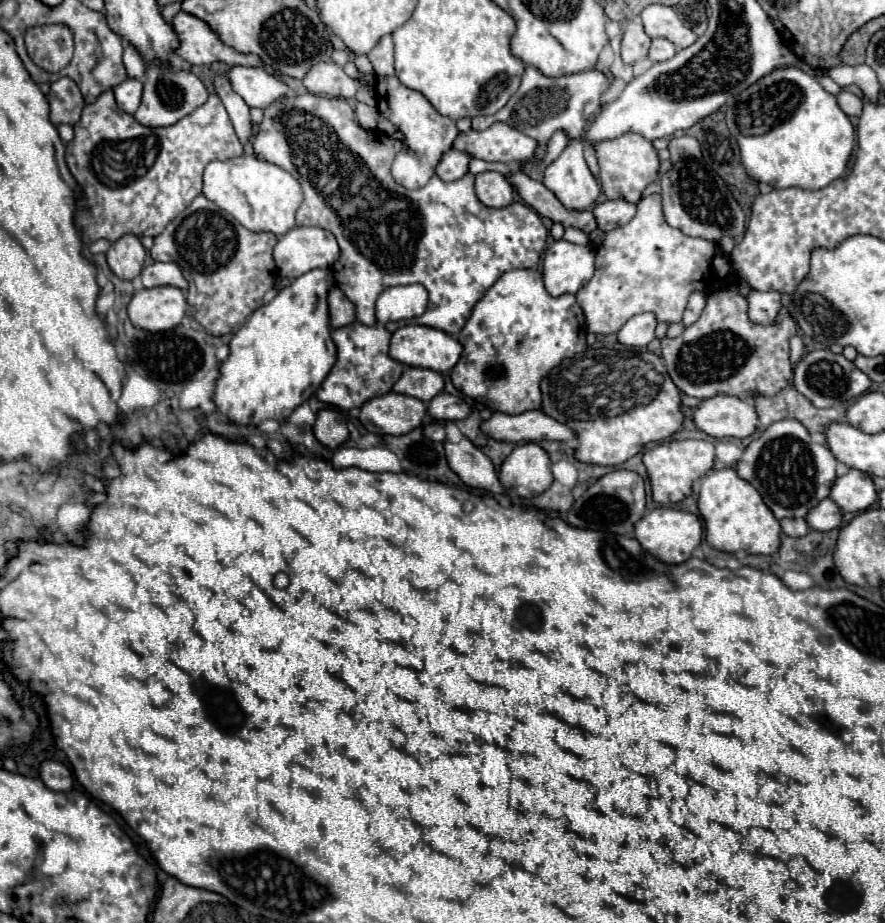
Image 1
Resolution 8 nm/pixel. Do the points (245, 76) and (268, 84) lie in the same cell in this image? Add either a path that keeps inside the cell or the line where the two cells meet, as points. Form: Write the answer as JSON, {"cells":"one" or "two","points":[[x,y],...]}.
{"cells":"one","points":[[256,75]]}

